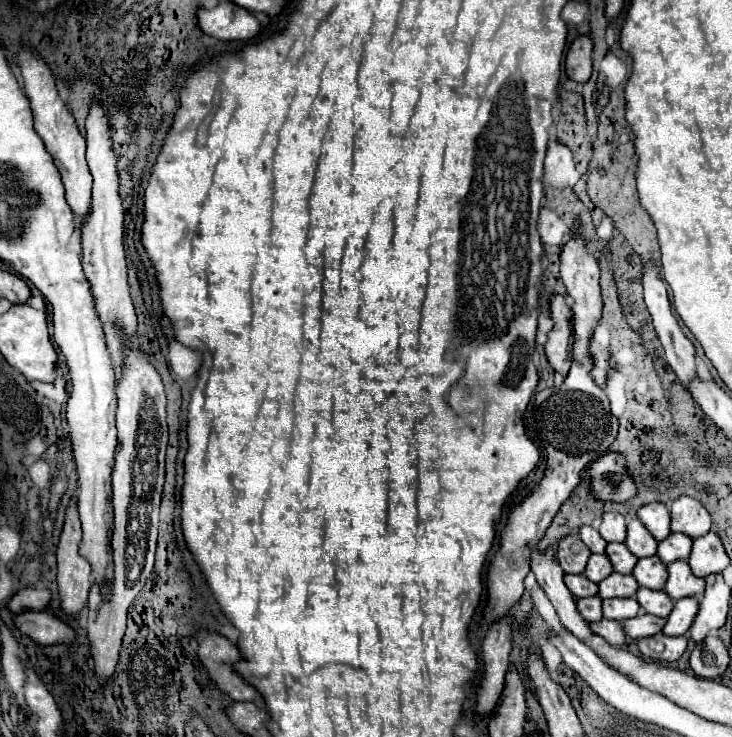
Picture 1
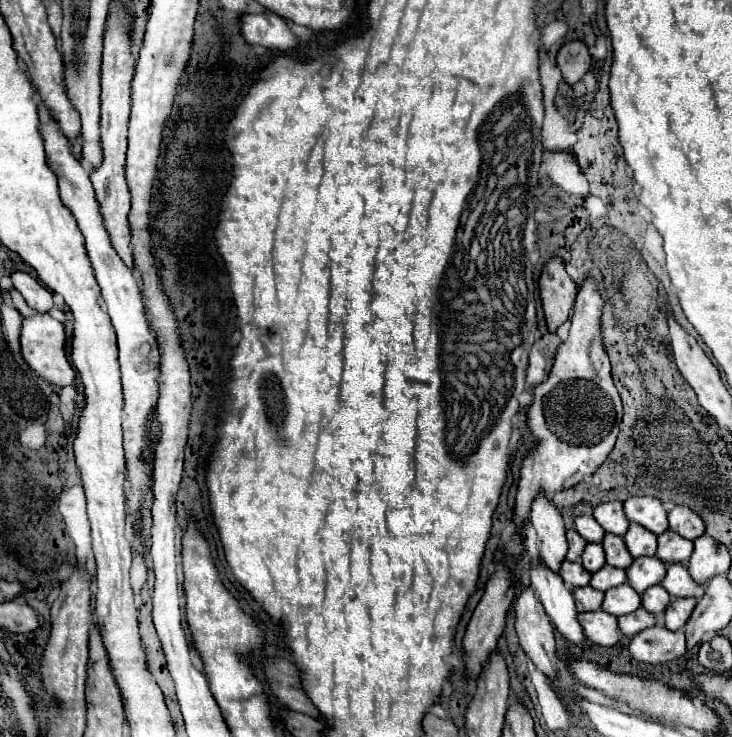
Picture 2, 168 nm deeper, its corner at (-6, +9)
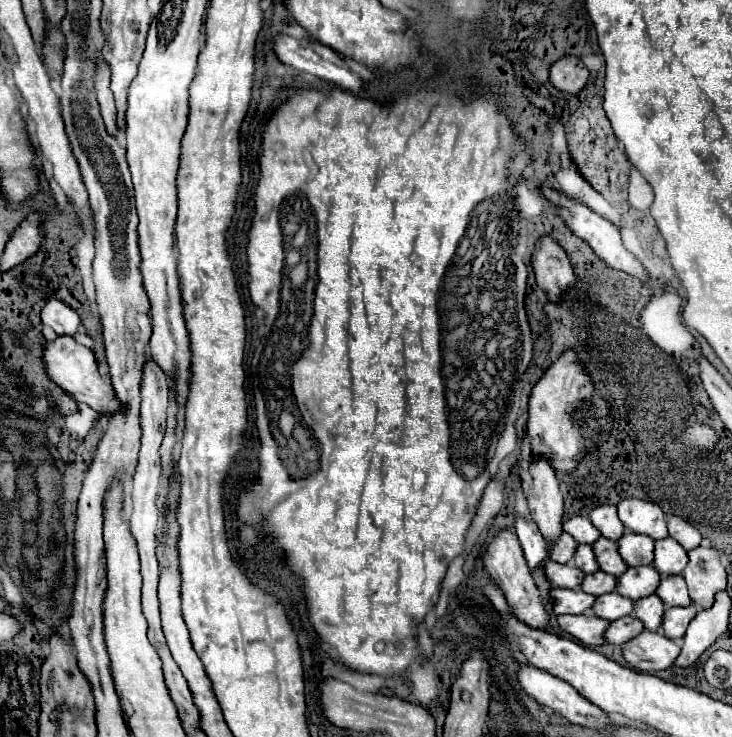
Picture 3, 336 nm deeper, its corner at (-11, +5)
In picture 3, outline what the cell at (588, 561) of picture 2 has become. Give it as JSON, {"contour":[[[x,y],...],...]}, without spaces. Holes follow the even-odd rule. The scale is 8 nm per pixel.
{"contour":[[[579,544],[579,546],[577,546],[573,564],[575,564],[579,570],[583,570],[585,574],[593,574],[593,572],[599,570],[597,560],[595,560],[595,554],[593,554],[593,548],[591,548],[589,544]]]}

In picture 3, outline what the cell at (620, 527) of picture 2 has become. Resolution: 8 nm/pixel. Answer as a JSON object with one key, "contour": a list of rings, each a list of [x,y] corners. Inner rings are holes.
{"contour":[[[597,506],[597,508],[593,508],[591,514],[589,514],[589,520],[601,532],[601,536],[605,536],[609,540],[617,540],[625,532],[621,520],[617,518],[617,508],[615,506]]]}

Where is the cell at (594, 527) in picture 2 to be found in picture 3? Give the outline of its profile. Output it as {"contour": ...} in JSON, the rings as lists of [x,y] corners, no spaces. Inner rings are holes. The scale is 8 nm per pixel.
{"contour":[[[575,516],[575,518],[565,520],[563,530],[567,534],[571,534],[575,538],[575,542],[579,542],[579,544],[591,544],[601,536],[599,530],[591,524],[591,520],[583,518],[583,516]]]}

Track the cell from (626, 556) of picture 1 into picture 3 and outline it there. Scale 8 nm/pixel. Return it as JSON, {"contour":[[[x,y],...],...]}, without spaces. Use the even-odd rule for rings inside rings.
{"contour":[[[601,536],[599,540],[593,542],[593,550],[595,550],[595,560],[599,562],[599,570],[611,576],[621,576],[627,570],[627,564],[619,558],[617,542]]]}

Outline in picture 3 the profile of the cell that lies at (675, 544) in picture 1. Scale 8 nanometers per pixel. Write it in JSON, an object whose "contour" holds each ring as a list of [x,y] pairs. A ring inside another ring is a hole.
{"contour":[[[663,538],[655,542],[655,560],[653,560],[653,568],[661,574],[661,576],[673,576],[673,574],[681,574],[683,568],[687,566],[687,552],[679,546],[679,542],[671,540],[671,538]]]}

